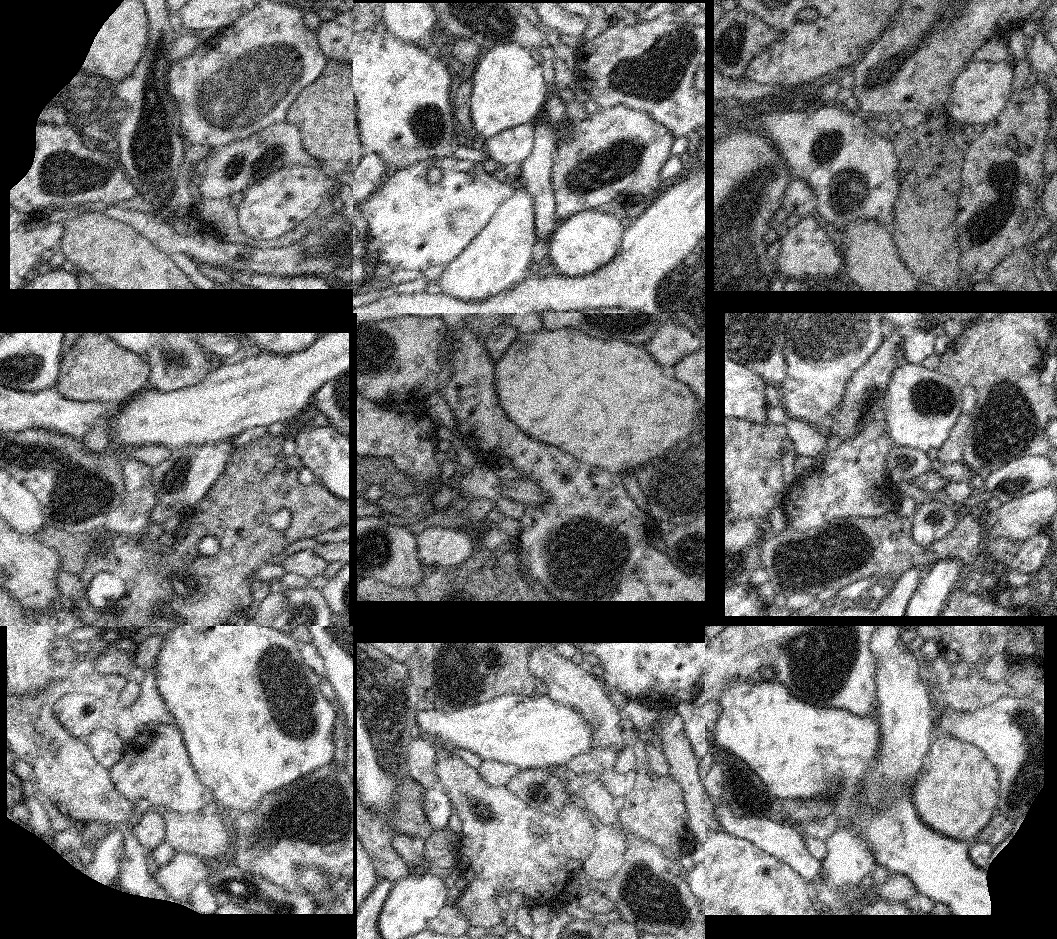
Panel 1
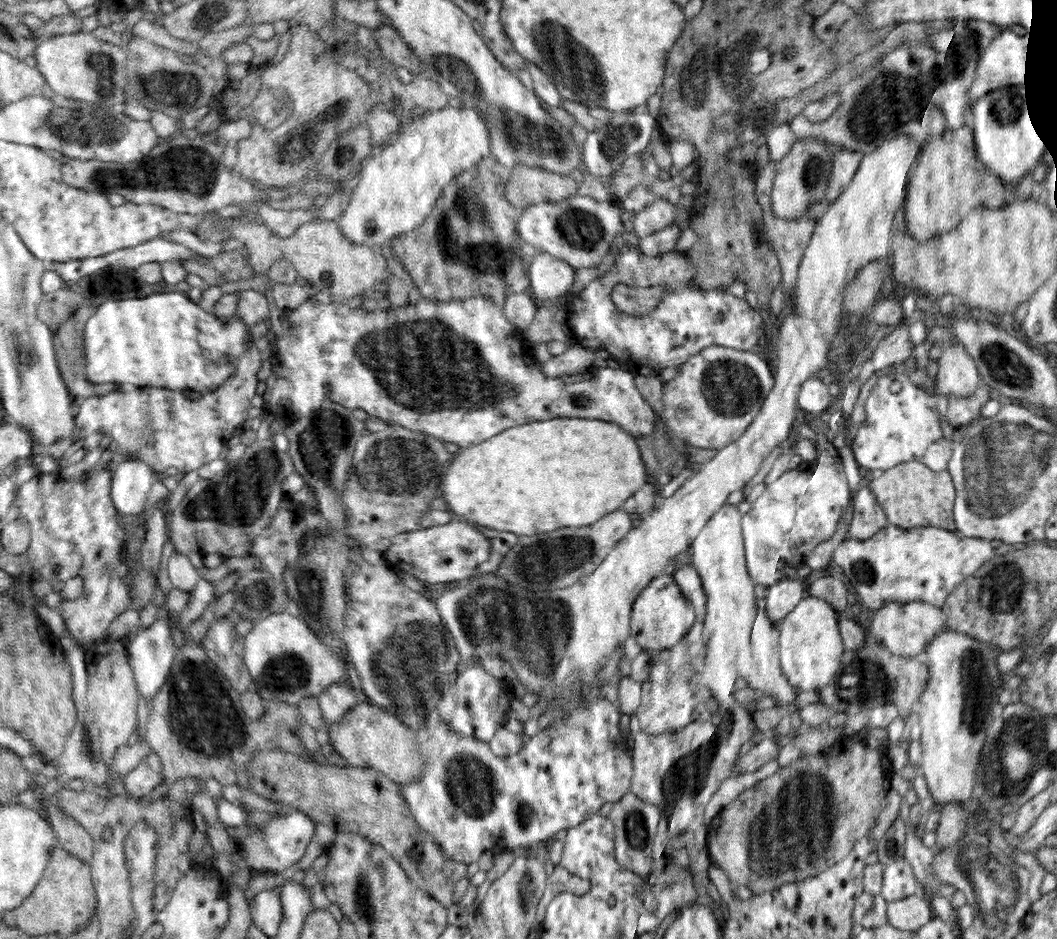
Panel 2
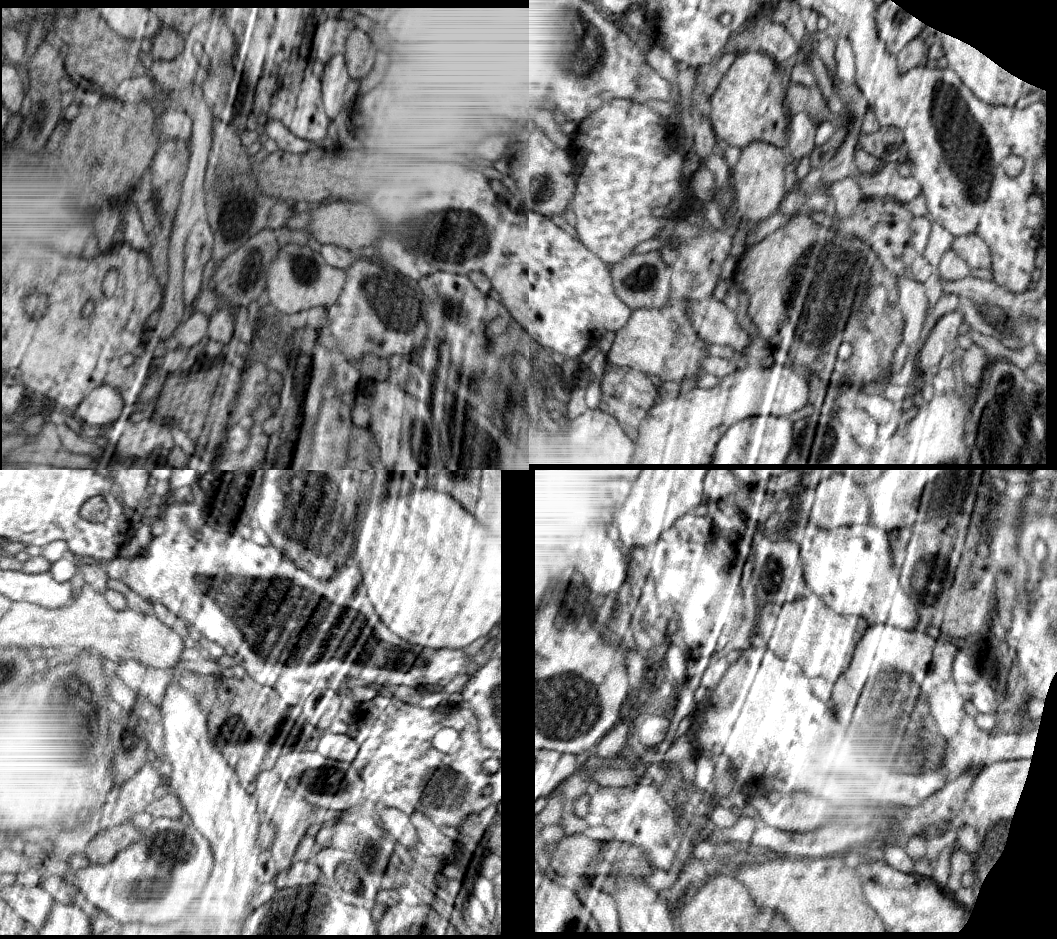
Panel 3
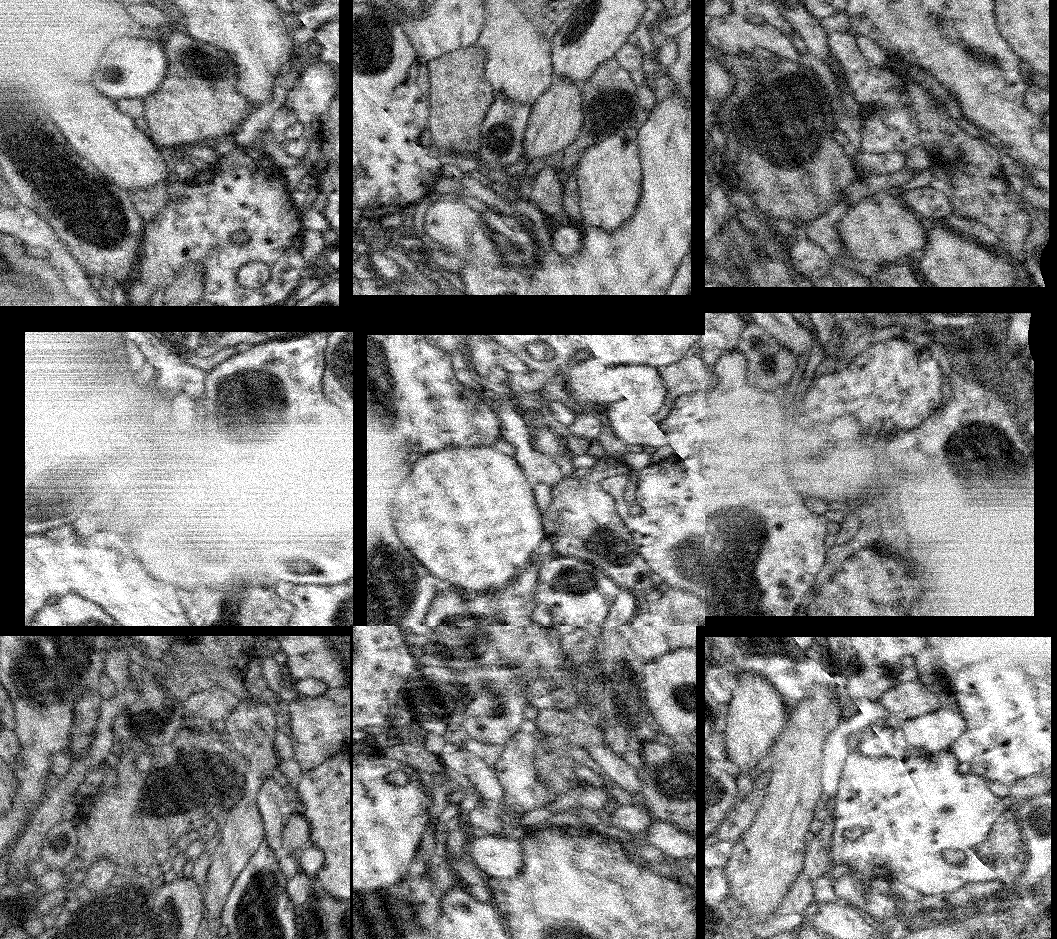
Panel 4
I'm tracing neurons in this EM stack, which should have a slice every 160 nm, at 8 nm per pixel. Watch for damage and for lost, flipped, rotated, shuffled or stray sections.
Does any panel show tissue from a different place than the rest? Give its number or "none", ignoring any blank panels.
none

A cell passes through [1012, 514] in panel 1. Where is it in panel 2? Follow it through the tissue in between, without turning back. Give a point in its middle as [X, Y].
[111, 692]

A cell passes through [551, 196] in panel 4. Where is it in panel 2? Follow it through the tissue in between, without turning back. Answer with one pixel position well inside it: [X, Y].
[829, 589]

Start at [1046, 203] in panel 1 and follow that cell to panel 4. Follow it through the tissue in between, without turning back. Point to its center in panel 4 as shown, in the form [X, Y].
[909, 700]

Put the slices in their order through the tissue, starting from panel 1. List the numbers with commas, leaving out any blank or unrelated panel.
1, 2, 3, 4

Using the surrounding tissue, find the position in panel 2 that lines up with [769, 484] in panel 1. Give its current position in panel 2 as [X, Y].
[339, 509]

